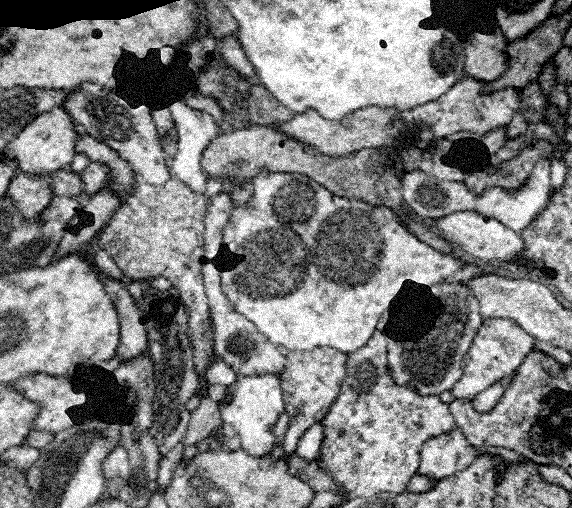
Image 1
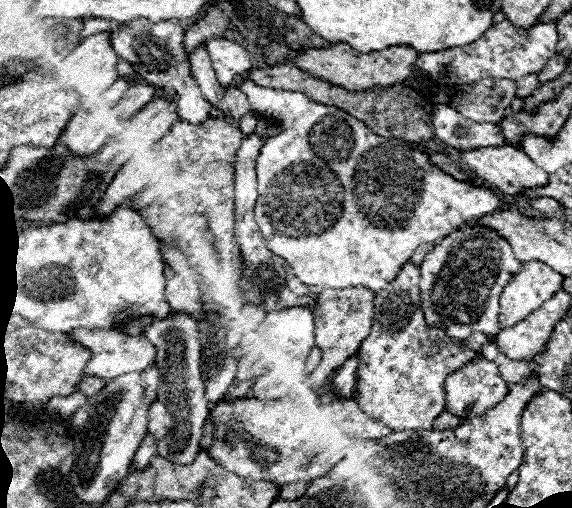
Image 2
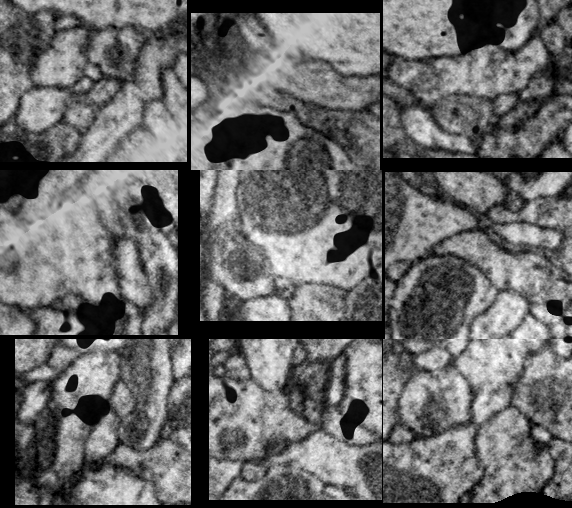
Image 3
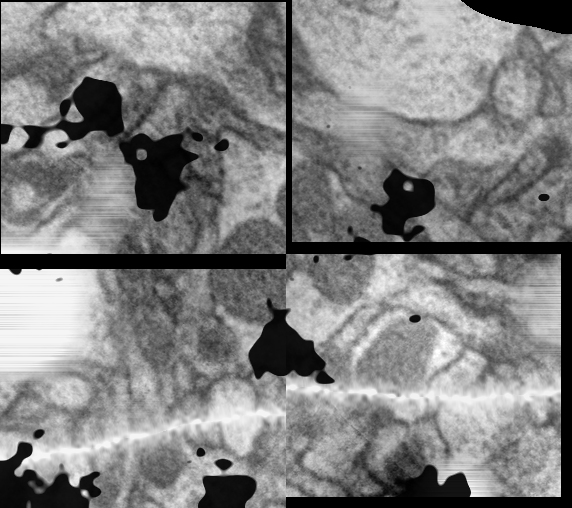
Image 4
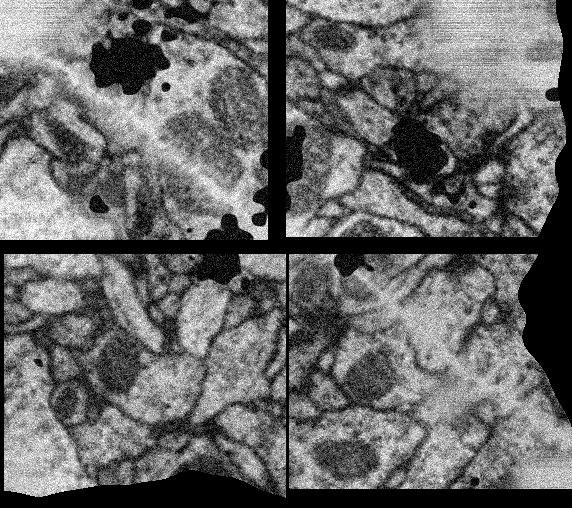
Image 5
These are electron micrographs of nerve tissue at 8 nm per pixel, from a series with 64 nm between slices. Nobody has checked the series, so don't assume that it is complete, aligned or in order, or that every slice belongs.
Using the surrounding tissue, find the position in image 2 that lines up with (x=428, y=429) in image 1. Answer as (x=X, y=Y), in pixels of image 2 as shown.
(x=460, y=367)

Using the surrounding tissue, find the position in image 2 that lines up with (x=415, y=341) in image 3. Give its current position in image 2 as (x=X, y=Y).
(x=449, y=327)

